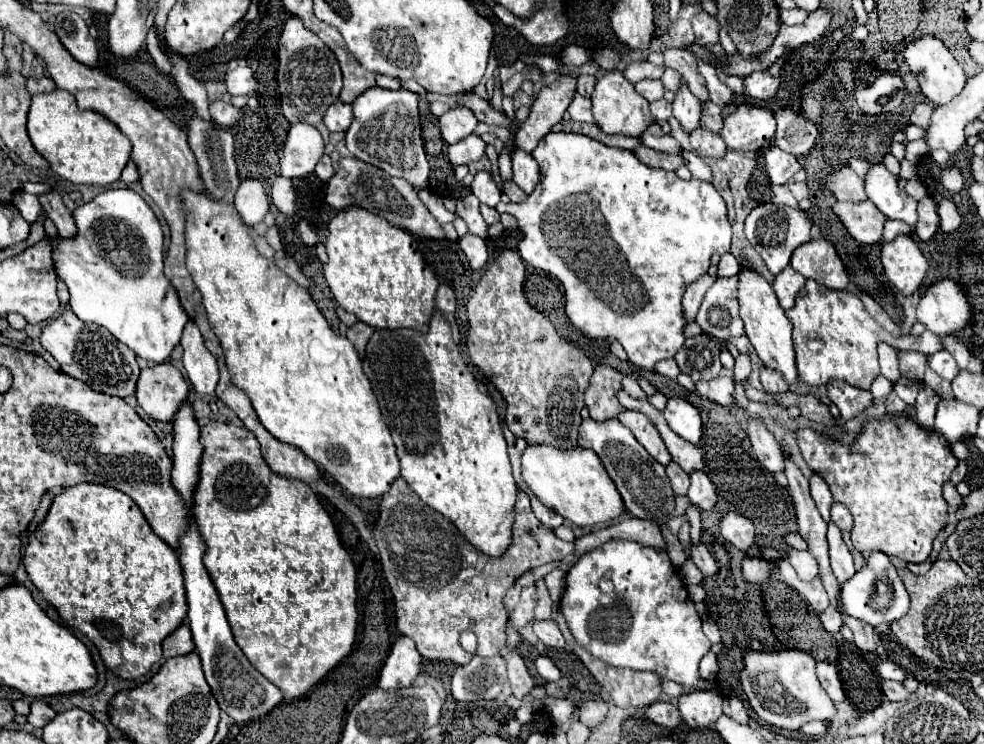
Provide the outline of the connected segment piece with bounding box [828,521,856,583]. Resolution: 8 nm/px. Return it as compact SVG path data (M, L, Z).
M830 521L828 523L828 543L830 543L830 565L832 571L836 575L836 579L840 583L848 581L856 571L854 571L854 563L852 563L852 555L846 547L846 543L842 541L840 529Z

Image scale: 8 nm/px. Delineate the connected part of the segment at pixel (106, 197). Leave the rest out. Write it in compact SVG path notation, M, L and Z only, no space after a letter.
M108 189L96 195L90 203L84 203L72 211L78 233L66 241L56 237L52 241L52 265L56 277L68 285L70 307L78 319L86 323L98 323L106 327L120 343L128 345L138 357L164 363L172 349L180 343L182 329L188 323L188 315L180 305L176 289L164 277L164 249L162 229L146 205L146 201L132 189Z

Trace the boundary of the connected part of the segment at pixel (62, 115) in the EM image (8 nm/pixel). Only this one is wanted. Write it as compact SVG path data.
M54 89L50 93L38 93L32 97L32 105L28 111L28 135L36 151L50 163L50 169L74 185L102 185L102 187L112 185L114 181L120 179L122 169L130 161L132 151L130 141L118 131L118 127L98 113L80 111L76 107L76 99L62 89Z

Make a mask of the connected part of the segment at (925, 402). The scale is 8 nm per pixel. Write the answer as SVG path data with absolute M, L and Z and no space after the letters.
M926 385L920 387L918 399L916 399L916 415L918 415L918 423L922 423L926 429L934 427L934 413L936 413L936 403L940 401L940 397Z

